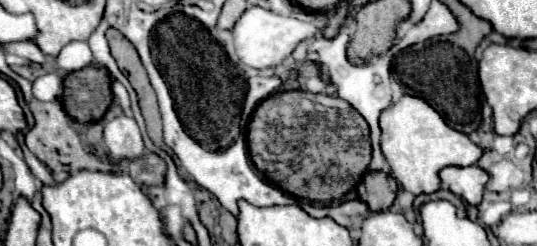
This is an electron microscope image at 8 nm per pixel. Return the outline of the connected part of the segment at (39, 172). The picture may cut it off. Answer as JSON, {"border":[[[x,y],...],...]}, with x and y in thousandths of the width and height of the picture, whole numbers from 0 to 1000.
{"border":[[[34,545],[34,577],[41,585],[41,618],[45,618],[45,650],[48,650],[48,667],[52,667],[52,683],[60,691],[60,707],[78,740],[78,748],[101,748],[101,724],[97,724],[97,707],[93,707],[93,691],[86,683],[86,667],[78,667],[60,618],[52,618],[48,610],[48,593],[45,593],[45,577],[41,577],[41,545]]]}

